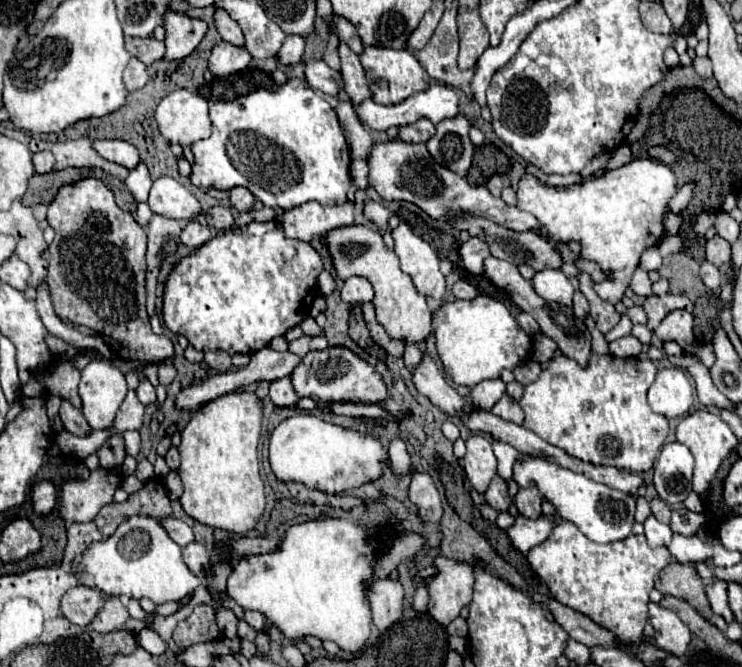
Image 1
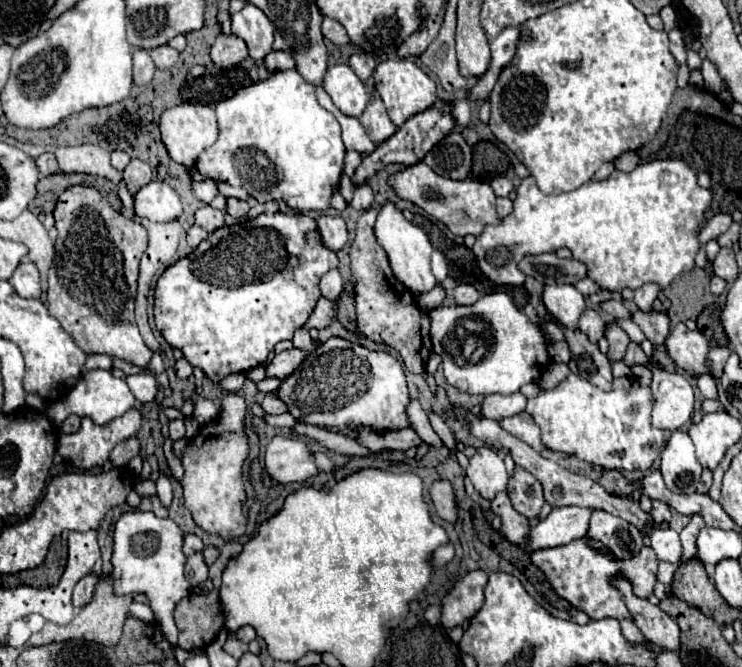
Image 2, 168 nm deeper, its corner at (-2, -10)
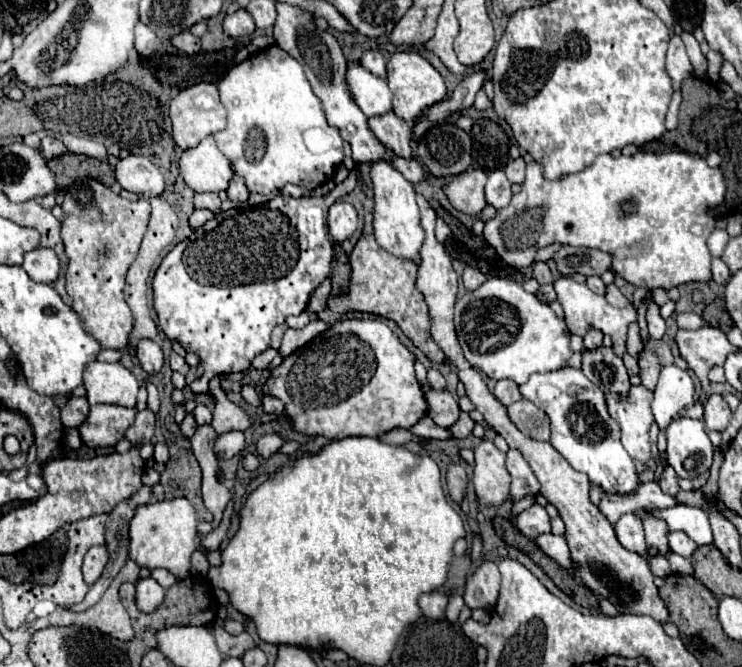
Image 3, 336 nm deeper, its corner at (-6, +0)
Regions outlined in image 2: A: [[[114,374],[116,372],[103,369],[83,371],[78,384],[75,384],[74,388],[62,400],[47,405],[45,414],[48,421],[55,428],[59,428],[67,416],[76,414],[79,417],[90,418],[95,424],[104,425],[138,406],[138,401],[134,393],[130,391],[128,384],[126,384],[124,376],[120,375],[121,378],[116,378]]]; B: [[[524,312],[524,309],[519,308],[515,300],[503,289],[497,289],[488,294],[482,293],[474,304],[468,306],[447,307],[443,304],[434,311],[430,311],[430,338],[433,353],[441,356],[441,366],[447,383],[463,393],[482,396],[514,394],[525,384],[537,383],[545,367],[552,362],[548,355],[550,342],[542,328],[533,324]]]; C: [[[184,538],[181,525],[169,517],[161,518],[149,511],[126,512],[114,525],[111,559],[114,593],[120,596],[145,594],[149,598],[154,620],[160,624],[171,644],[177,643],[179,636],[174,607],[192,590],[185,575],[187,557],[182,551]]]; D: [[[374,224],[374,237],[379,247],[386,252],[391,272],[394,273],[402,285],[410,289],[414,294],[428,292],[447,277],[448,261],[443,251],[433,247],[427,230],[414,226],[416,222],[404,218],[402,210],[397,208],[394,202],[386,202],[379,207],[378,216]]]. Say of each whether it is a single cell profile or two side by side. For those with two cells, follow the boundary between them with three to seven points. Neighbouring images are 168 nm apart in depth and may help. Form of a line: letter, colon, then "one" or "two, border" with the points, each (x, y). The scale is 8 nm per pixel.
A: one
B: one
C: one
D: two, border (433, 247), (429, 266), (437, 282)

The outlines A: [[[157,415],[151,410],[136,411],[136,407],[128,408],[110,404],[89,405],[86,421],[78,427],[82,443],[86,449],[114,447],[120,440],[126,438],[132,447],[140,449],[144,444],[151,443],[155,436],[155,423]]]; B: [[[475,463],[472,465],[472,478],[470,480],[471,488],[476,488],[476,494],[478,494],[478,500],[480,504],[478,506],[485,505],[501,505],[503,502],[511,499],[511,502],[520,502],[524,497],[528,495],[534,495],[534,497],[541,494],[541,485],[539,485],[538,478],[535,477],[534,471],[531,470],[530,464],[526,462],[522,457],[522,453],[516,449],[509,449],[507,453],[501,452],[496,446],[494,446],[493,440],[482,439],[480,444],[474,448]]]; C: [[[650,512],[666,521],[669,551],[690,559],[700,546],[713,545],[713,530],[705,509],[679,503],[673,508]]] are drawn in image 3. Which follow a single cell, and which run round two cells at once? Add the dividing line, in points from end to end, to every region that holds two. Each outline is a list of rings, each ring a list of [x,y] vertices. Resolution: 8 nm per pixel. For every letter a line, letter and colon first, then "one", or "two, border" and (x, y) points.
A: two, border (137, 411), (134, 420), (123, 433), (124, 437)
B: two, border (507, 453), (504, 466), (510, 476), (508, 488), (510, 498)
C: two, border (669, 531), (683, 531), (699, 546)

